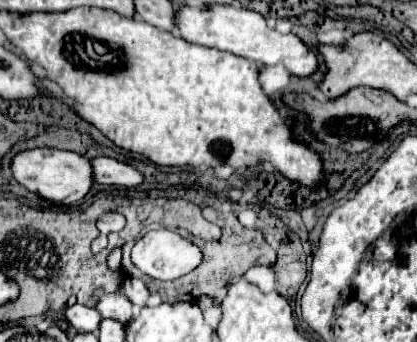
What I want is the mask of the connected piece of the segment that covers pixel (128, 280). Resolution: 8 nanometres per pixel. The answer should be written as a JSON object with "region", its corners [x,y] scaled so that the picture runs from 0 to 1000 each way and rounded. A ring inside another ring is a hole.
{"region":[[[300,810],[285,851],[329,898],[343,898],[353,886],[353,868],[357,868],[357,851],[348,839],[348,827],[338,816],[324,816],[324,810]]]}

